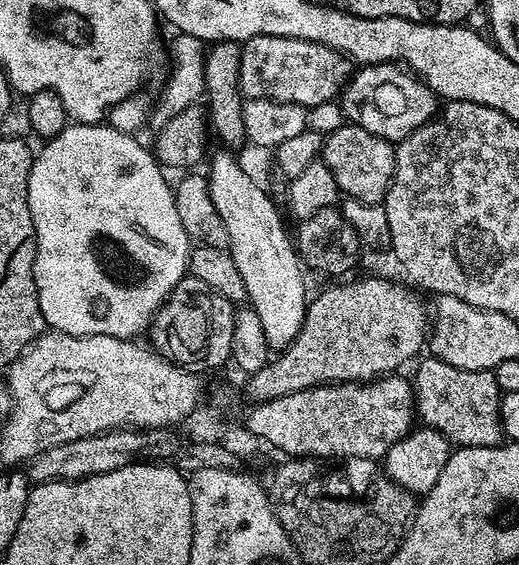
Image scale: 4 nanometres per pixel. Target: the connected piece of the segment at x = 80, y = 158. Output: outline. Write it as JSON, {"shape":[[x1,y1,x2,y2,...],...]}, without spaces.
{"shape":[[72,122,61,133,42,144,43,148,31,160,27,200,29,213,33,217,35,230,35,284,37,297,41,305,44,324,52,331,63,331,71,335,105,334,109,337,134,340,151,326,156,311,171,296,171,291,188,274,187,258,191,255,193,240,185,233,185,225,181,225,181,217,177,217,175,192,172,184,167,184,164,168,150,150,147,151,135,140,134,134,119,131,110,125,98,123]]}

